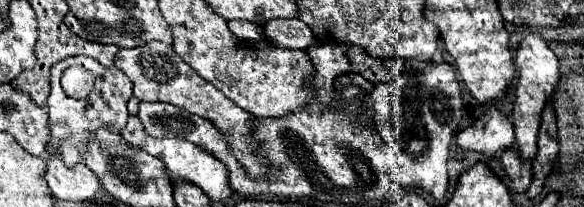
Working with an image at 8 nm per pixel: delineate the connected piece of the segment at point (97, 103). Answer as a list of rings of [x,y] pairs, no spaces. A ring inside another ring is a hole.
[[[69,57],[63,59],[61,63],[55,63],[51,67],[51,93],[47,99],[47,115],[49,115],[49,131],[51,131],[51,139],[47,143],[47,153],[55,155],[59,153],[59,159],[67,165],[67,167],[75,167],[79,163],[83,163],[85,151],[87,151],[87,143],[95,139],[97,129],[109,129],[113,133],[121,133],[125,123],[127,123],[127,101],[133,95],[133,85],[127,79],[127,75],[123,75],[121,69],[117,67],[103,67],[99,61],[91,59],[91,57]],[[71,65],[85,65],[93,75],[95,75],[95,89],[87,99],[69,99],[63,89],[61,89],[61,75],[67,67]]]

